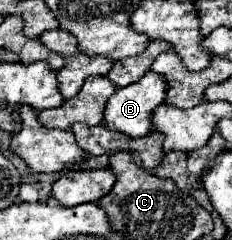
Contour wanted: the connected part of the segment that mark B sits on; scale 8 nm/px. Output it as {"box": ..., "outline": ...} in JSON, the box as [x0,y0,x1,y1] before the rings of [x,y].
{"box":[104,71,168,139],"outline":[[[152,71],[146,73],[138,83],[132,83],[128,87],[118,89],[108,99],[108,105],[104,111],[104,125],[112,131],[126,133],[134,139],[146,137],[152,131],[152,111],[166,101],[166,89],[168,89],[168,85],[166,85],[164,77],[160,77],[158,73],[152,73]]]}

